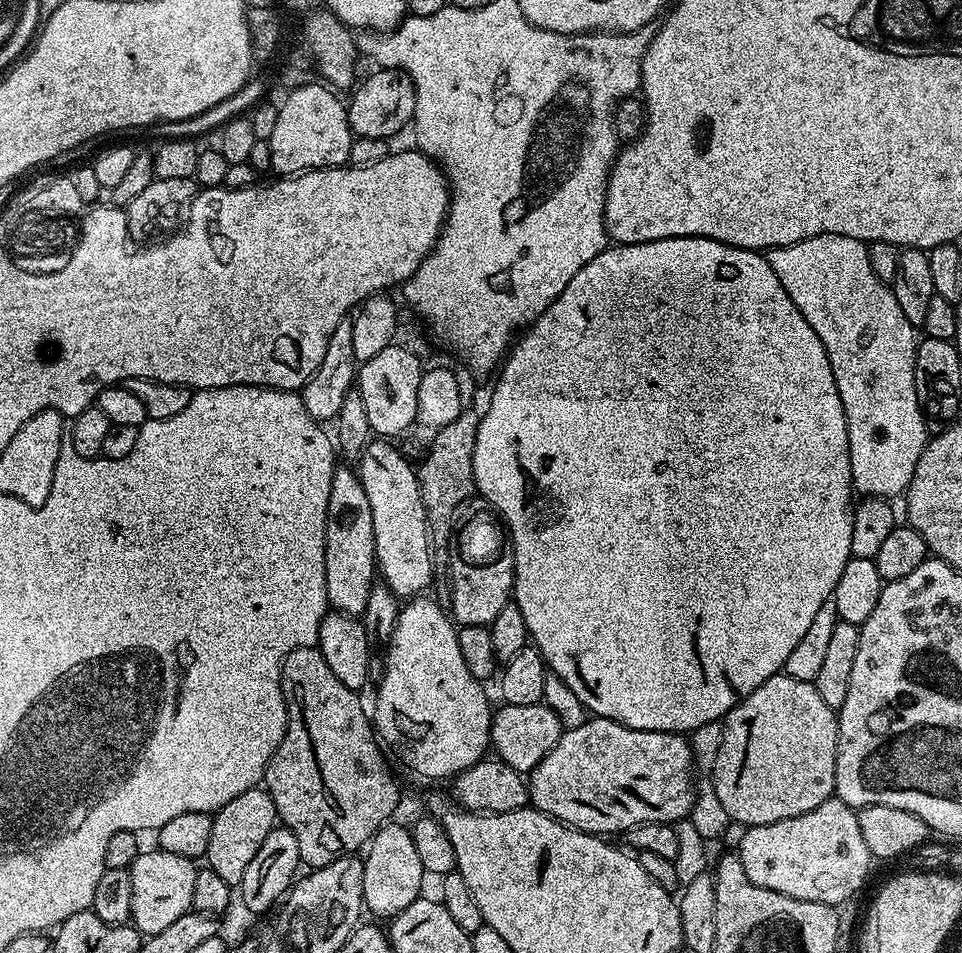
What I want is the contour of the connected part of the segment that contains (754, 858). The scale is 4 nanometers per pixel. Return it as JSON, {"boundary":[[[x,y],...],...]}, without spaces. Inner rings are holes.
{"boundary":[[[833,798],[806,814],[798,814],[798,818],[745,827],[738,855],[742,870],[746,870],[746,878],[750,878],[750,882],[756,886],[766,886],[766,890],[810,902],[839,906],[844,899],[855,897],[868,876],[868,867],[874,864],[874,858],[862,838],[862,830],[858,827],[856,813],[857,809],[849,808],[846,802]]]}

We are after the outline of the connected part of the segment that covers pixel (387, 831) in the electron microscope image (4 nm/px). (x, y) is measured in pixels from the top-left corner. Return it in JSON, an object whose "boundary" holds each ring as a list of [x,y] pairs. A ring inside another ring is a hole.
{"boundary":[[[389,822],[380,828],[366,845],[363,853],[364,873],[362,874],[362,890],[364,906],[376,916],[391,918],[397,916],[410,902],[421,899],[420,887],[424,884],[426,873],[422,861],[418,858],[418,850],[414,850],[414,838],[407,827]]]}

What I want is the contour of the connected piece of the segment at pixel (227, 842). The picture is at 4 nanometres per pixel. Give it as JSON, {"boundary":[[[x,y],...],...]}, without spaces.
{"boundary":[[[261,787],[244,791],[237,798],[231,799],[213,815],[210,841],[204,857],[207,867],[214,870],[228,884],[238,886],[246,872],[246,866],[258,852],[258,847],[276,826],[276,819],[276,807],[272,796]]]}

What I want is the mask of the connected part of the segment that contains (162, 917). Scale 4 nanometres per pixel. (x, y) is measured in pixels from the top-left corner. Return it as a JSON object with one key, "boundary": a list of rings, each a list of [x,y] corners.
{"boundary":[[[141,851],[133,861],[130,874],[130,906],[132,907],[131,923],[137,932],[145,937],[157,936],[178,922],[191,909],[194,898],[194,878],[197,865],[178,854]]]}

